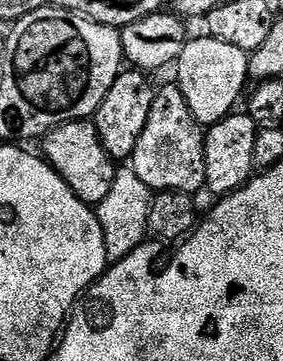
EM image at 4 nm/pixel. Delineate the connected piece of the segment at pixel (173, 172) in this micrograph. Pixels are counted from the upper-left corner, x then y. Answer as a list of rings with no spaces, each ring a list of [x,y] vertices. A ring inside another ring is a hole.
[[[176,85],[159,86],[154,92],[152,113],[148,113],[148,125],[144,125],[140,141],[136,141],[132,170],[154,193],[160,191],[195,193],[194,191],[198,190],[201,192],[206,185],[205,140],[203,124],[198,123],[192,109],[188,109],[188,101],[184,101],[182,90]]]

